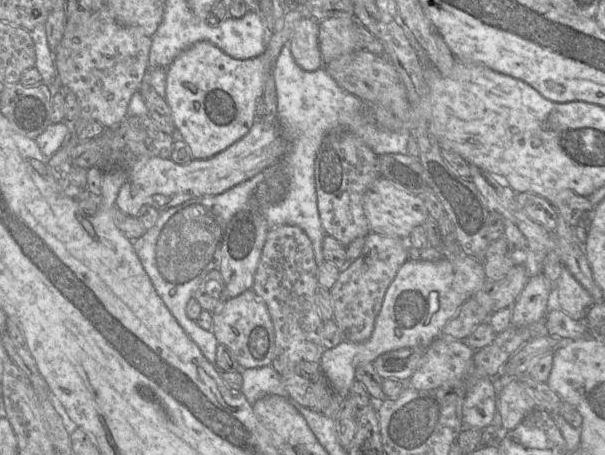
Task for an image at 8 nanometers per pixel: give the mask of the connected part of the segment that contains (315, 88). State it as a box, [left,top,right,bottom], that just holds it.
[133,41,409,372]

